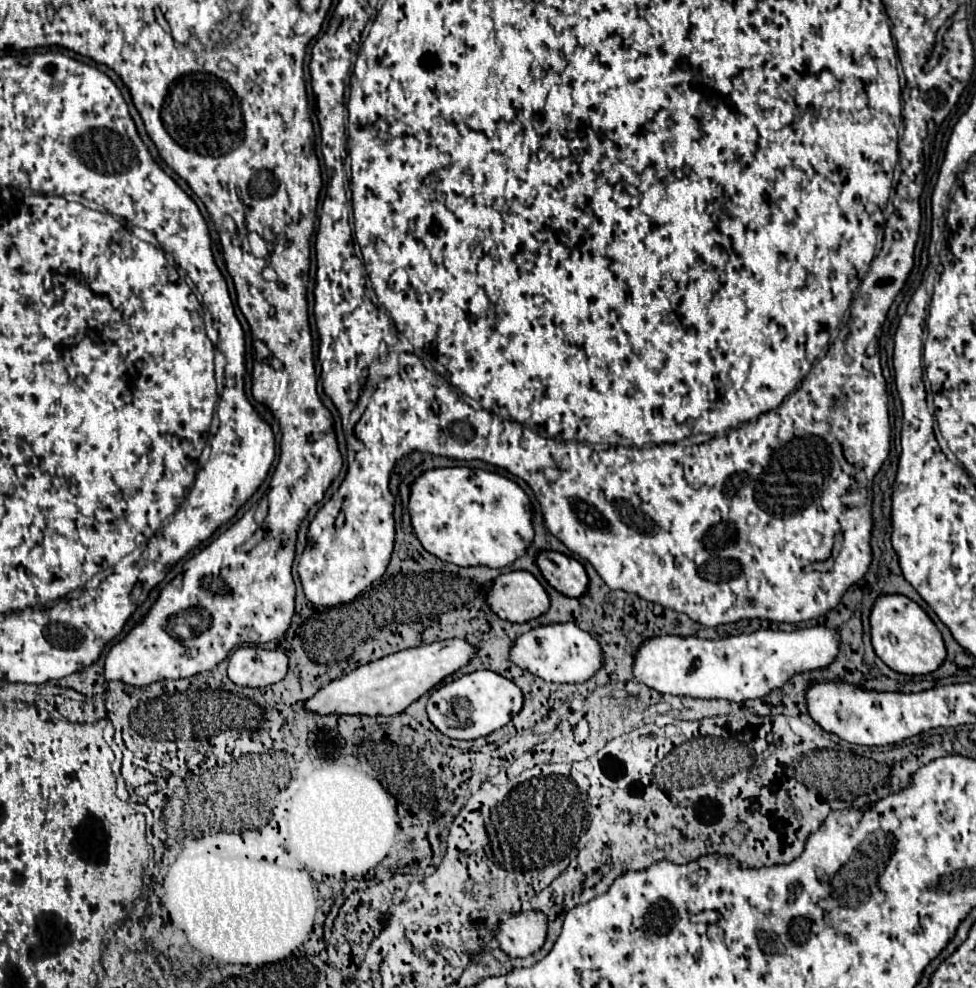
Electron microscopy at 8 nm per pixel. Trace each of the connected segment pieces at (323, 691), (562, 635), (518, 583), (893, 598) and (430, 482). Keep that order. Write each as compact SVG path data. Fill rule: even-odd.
M458 638L434 642L418 648L408 648L376 662L358 666L350 674L332 680L328 686L320 688L312 698L304 702L304 710L318 716L328 714L362 714L362 716L394 716L404 712L412 702L426 694L432 686L440 684L446 676L454 674L458 668L468 664L474 656L474 648Z
M540 624L514 640L514 646L510 646L510 662L542 680L586 682L600 668L600 646L576 624Z
M526 570L500 574L486 592L486 604L502 620L528 622L544 614L550 606L546 590Z
M880 594L870 610L870 636L876 654L896 672L928 674L934 672L946 658L942 634L936 630L930 616L910 598L902 594Z
M452 466L422 472L408 498L410 524L420 544L456 566L504 568L524 554L532 542L532 504L524 490L496 472Z

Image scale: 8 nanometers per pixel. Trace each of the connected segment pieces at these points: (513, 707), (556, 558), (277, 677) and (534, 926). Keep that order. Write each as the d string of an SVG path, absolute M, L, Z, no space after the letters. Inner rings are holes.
M476 670L436 688L428 700L428 718L442 734L450 738L474 740L508 724L520 708L522 692L514 682L494 674L492 670Z
M540 550L536 556L536 564L542 576L546 578L546 582L558 592L572 598L578 598L584 594L588 576L584 566L572 556L566 556L554 550Z
M240 646L228 662L228 678L242 688L264 688L280 682L288 672L288 656L281 649Z
M522 912L500 922L498 942L508 956L530 956L546 938L546 918L540 912Z

